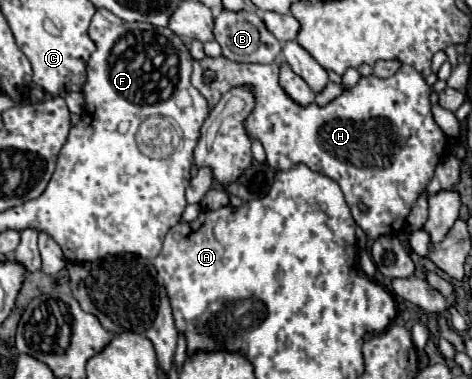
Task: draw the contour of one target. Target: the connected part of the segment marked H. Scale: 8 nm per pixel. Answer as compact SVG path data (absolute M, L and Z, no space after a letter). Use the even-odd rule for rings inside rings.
M204 57L202 61L194 61L192 85L206 97L210 107L214 107L216 101L220 101L222 93L226 93L232 87L244 87L244 85L252 87L256 107L252 115L246 119L246 131L252 139L258 139L264 145L268 165L272 165L272 169L276 171L288 171L294 165L302 163L308 169L334 179L344 193L344 199L352 211L356 225L368 235L370 241L374 241L380 235L396 235L400 233L400 229L406 227L406 217L412 205L416 203L418 195L424 191L428 181L432 179L436 165L446 157L444 149L448 137L436 125L430 111L432 89L428 87L424 77L410 65L402 65L392 77L386 79L380 79L376 75L362 77L354 87L344 89L342 95L338 95L326 107L296 105L284 93L284 89L280 89L278 63L260 65L260 63L236 63L236 61L228 61L226 57L216 57L216 59ZM204 71L214 71L214 79L210 83L204 81ZM360 203L368 205L368 213L360 211L358 207Z

